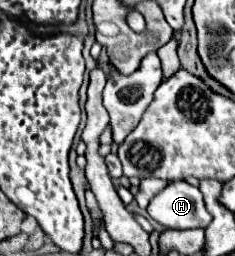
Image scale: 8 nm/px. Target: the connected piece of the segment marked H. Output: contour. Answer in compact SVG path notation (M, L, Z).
M184 180L170 182L162 192L158 192L148 204L148 214L158 224L172 230L205 229L212 222L202 192L198 186Z

